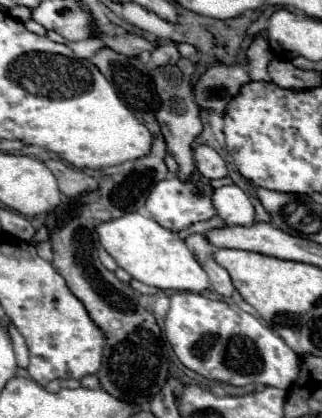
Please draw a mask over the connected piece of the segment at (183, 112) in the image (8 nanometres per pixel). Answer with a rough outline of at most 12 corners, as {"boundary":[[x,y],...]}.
{"boundary":[[176,65],[152,71],[156,113],[176,177],[194,173],[202,133],[190,81]]}

